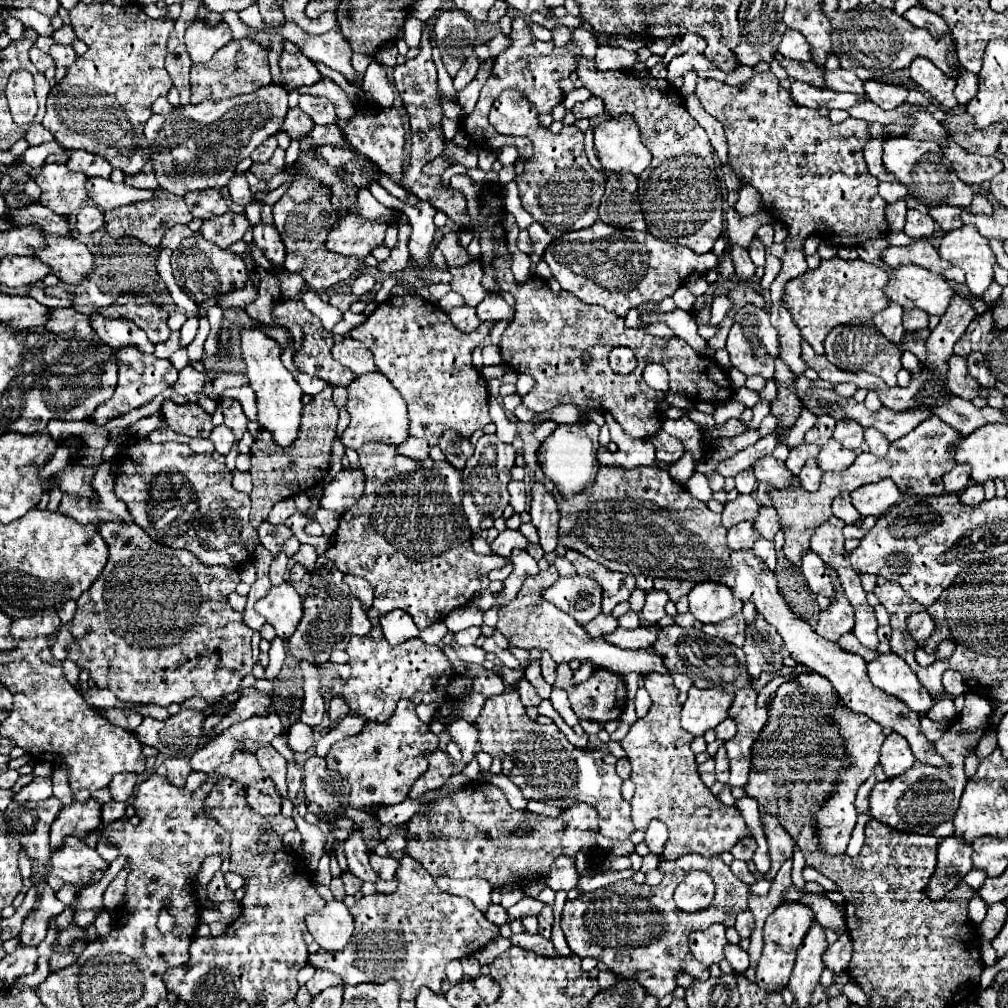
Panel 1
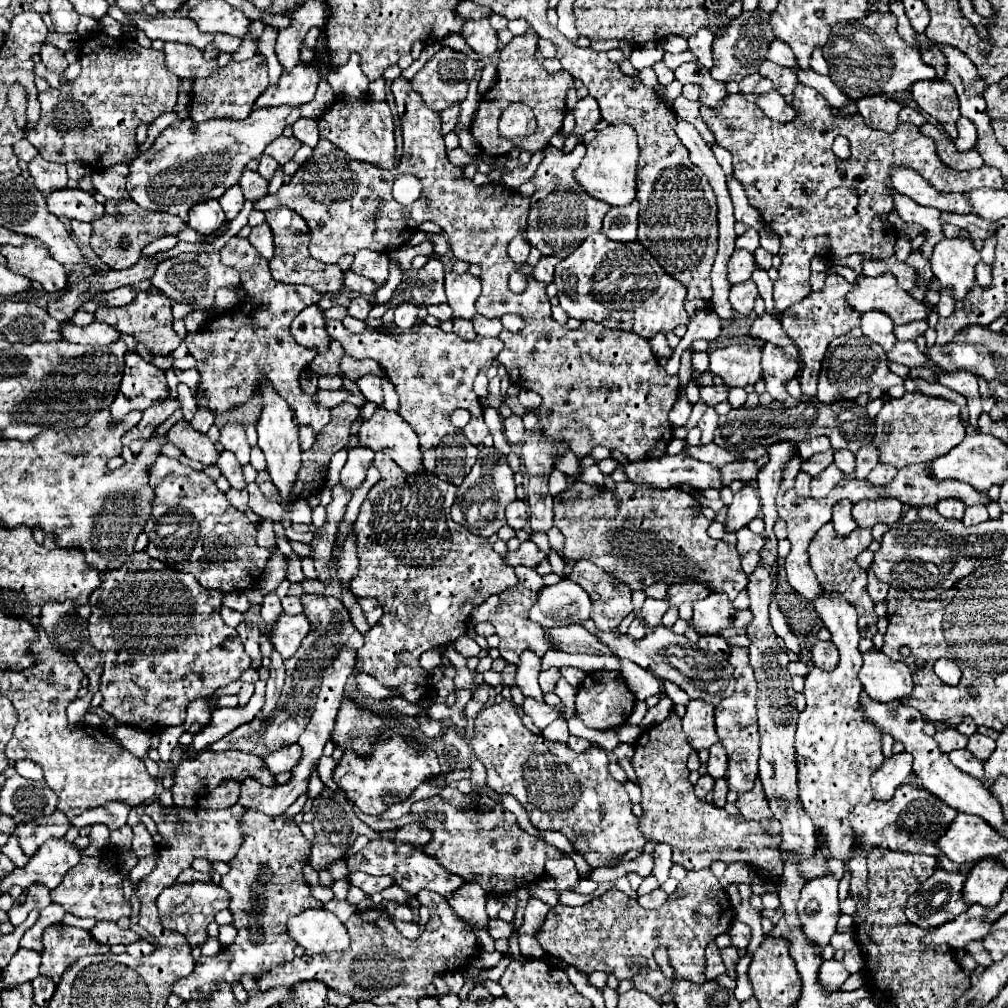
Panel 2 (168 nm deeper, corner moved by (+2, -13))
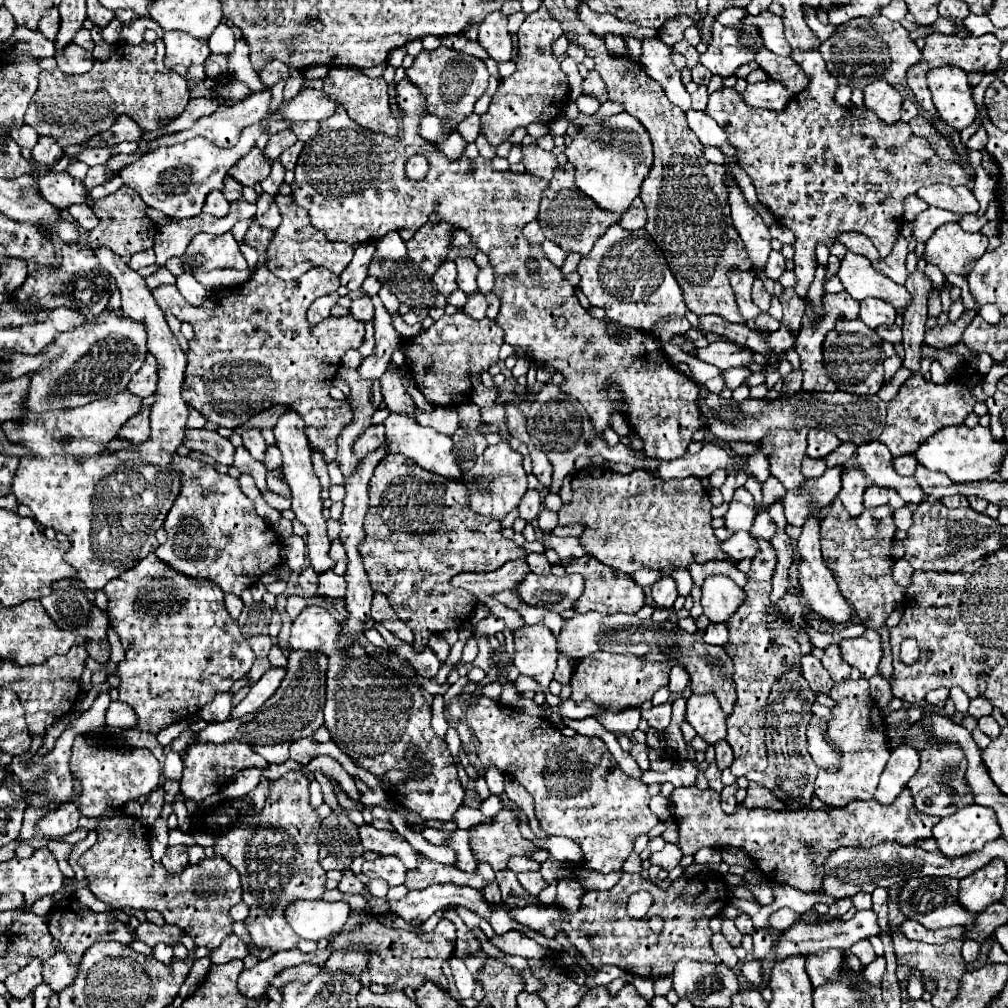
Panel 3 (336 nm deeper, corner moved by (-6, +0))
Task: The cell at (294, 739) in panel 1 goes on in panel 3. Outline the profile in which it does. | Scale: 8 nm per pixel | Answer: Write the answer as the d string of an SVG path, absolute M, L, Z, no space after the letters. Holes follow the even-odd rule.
M279 742L271 746L251 746L251 748L271 764L283 764L289 760L289 742Z

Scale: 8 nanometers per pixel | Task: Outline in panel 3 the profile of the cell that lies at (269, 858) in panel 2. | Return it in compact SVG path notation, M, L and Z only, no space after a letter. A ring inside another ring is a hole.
M287 772L279 780L269 782L269 798L263 806L263 810L251 820L251 822L239 822L233 828L229 828L225 834L215 836L213 850L217 856L225 858L239 874L243 884L243 900L249 904L249 916L245 918L245 926L249 928L251 938L255 944L265 950L271 948L273 952L279 950L291 950L297 948L297 934L289 930L289 924L285 924L285 904L301 898L301 900L319 900L325 892L325 870L317 862L319 854L319 842L317 842L317 826L321 826L321 818L309 804L309 780L303 776L303 772Z

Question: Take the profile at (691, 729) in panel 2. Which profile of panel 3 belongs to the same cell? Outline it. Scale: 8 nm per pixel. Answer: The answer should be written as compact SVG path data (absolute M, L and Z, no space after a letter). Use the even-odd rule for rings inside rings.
M711 694L689 696L685 722L689 722L695 728L697 736L701 736L707 744L717 744L719 740L725 740L725 716L717 706L717 698L713 698Z

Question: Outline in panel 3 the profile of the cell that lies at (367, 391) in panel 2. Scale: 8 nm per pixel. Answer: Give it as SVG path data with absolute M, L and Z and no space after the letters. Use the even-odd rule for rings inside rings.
M407 364L399 366L399 372L387 370L379 380L381 380L381 388L383 388L383 400L387 404L387 408L391 412L397 414L405 414L409 418L415 418L415 402L411 398L411 394L405 390L401 376L407 372Z

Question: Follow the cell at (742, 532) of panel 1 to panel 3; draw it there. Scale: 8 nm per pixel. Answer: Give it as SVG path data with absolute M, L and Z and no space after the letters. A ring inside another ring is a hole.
M759 512L755 516L755 522L753 522L753 528L751 528L751 534L755 538L765 538L765 540L771 540L777 532L777 526L775 522L771 520L771 516L767 512Z

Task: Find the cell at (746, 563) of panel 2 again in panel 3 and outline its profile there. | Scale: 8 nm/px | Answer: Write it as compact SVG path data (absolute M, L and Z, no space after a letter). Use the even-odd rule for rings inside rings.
M737 532L725 542L721 542L721 550L729 556L729 560L743 560L743 558L753 558L757 554L757 542L749 532Z

